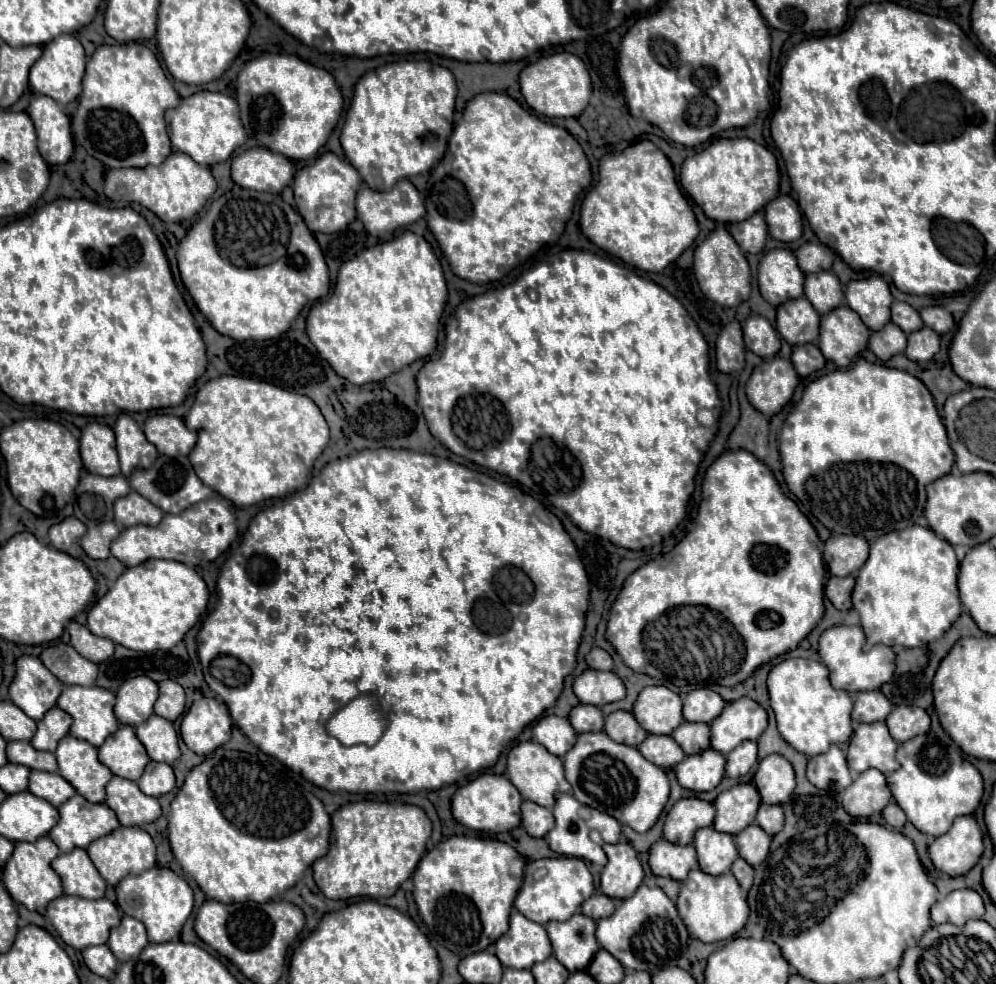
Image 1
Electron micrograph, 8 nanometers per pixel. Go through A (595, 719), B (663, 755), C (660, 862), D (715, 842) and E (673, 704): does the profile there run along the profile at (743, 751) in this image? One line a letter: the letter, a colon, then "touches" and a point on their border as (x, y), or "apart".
A: apart
B: apart
C: apart
D: apart
E: apart

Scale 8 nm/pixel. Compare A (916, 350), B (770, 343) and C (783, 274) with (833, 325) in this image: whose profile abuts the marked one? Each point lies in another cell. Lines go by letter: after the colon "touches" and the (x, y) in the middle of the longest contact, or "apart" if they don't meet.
A: apart
B: apart
C: apart

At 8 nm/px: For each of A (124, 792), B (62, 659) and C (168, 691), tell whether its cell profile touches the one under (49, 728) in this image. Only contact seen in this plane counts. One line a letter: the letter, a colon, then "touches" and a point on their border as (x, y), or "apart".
A: apart
B: apart
C: apart

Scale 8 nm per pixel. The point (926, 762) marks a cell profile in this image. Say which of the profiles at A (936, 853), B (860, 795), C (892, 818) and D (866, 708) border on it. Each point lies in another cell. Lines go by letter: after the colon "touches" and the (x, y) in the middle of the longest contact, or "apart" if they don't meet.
A: touches (951, 824)
B: touches (889, 788)
C: touches (901, 809)
D: apart

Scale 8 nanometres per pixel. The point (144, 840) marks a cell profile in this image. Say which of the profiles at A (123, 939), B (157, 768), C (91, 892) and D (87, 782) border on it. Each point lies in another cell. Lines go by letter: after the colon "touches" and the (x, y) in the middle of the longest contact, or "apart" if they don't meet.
A: apart
B: apart
C: touches (96, 867)
D: apart

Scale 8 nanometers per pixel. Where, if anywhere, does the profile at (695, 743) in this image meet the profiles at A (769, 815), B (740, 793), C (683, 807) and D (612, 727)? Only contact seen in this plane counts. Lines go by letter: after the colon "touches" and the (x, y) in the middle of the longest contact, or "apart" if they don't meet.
A: apart
B: apart
C: apart
D: apart

